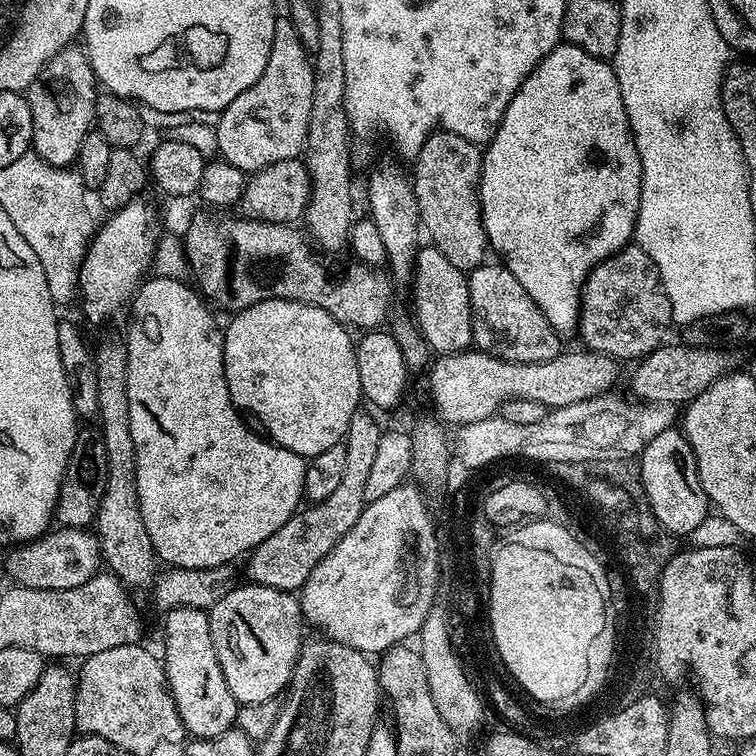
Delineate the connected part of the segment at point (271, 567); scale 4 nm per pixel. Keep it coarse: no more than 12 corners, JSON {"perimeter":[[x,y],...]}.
{"perimeter":[[358,410],[330,498],[252,549],[247,579],[295,593],[358,522],[382,427]]}

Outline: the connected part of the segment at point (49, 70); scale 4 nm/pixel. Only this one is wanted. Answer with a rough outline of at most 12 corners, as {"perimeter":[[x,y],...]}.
{"perimeter":[[63,48],[26,95],[31,151],[75,165],[93,131],[98,81]]}

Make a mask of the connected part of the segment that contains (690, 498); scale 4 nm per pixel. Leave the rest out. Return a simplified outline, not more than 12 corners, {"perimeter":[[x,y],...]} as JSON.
{"perimeter":[[683,431],[640,453],[645,498],[676,538],[710,515]]}

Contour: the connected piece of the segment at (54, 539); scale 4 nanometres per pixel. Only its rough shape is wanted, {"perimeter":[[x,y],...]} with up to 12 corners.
{"perimeter":[[88,528],[49,530],[7,549],[13,585],[74,590],[101,571]]}

